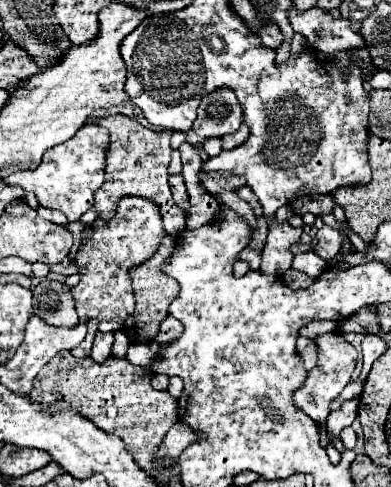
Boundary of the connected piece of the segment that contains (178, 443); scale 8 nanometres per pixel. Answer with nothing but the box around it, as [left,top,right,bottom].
[156,422,196,470]

